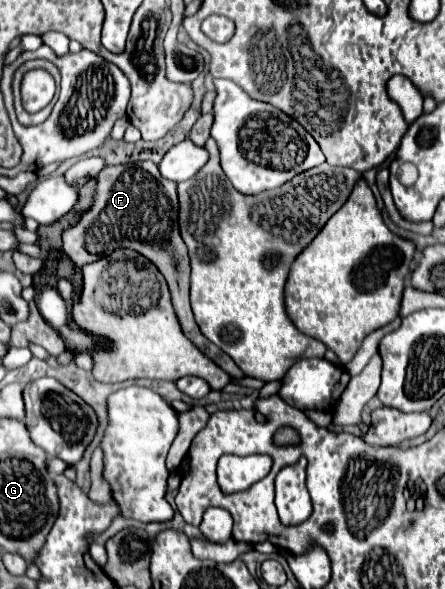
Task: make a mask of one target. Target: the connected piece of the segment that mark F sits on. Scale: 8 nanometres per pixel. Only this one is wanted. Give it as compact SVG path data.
M150 160L146 162L130 162L106 166L98 176L98 188L94 204L86 214L82 214L80 222L68 228L62 234L62 250L76 266L92 264L118 248L130 248L142 256L146 256L164 276L170 286L172 302L176 308L176 316L184 328L184 334L208 356L212 358L224 372L232 378L242 380L246 374L236 366L232 358L228 358L216 344L212 344L198 328L192 308L190 308L190 256L186 244L180 236L178 224L178 192L176 182L164 180L158 166Z

